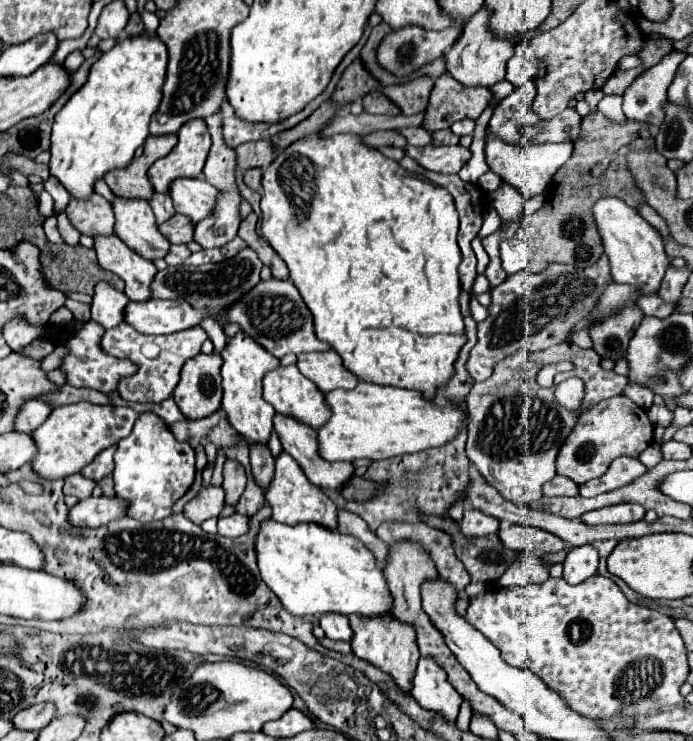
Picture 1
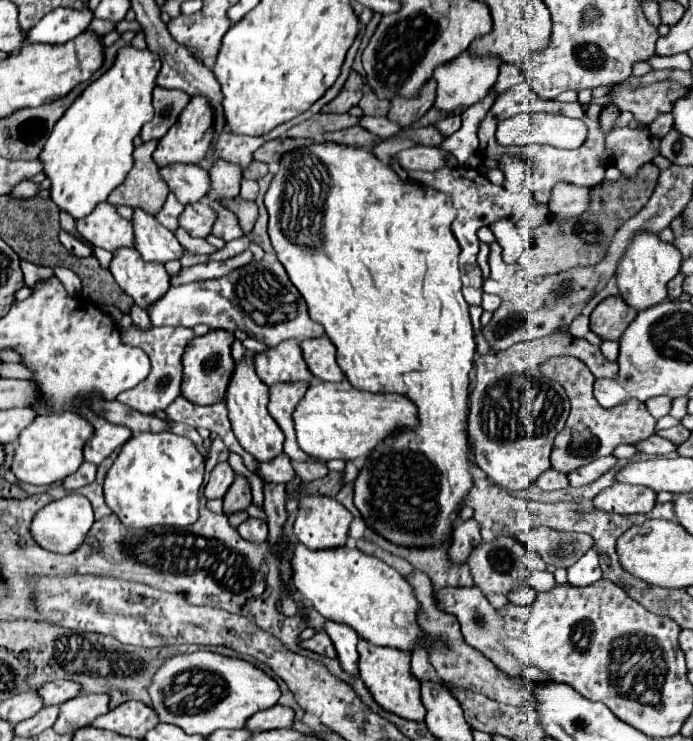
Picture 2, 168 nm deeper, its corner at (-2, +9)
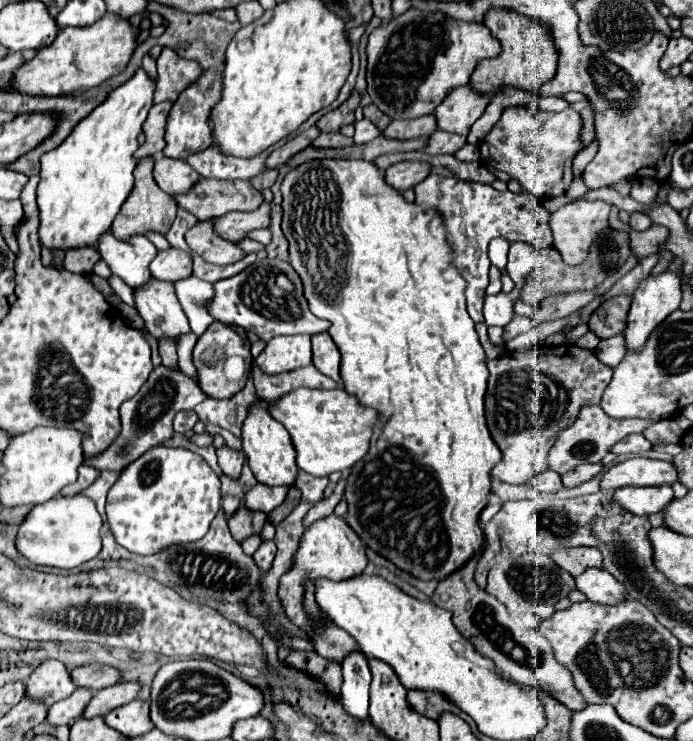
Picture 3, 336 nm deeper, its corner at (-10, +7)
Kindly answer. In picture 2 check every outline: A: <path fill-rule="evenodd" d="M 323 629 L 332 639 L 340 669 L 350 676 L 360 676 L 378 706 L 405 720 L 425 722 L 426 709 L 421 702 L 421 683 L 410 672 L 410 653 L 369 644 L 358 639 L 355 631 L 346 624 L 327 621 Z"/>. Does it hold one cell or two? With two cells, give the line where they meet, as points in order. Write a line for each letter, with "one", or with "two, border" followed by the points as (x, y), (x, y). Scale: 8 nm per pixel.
A: two, border (359, 639), (356, 645), (359, 675)

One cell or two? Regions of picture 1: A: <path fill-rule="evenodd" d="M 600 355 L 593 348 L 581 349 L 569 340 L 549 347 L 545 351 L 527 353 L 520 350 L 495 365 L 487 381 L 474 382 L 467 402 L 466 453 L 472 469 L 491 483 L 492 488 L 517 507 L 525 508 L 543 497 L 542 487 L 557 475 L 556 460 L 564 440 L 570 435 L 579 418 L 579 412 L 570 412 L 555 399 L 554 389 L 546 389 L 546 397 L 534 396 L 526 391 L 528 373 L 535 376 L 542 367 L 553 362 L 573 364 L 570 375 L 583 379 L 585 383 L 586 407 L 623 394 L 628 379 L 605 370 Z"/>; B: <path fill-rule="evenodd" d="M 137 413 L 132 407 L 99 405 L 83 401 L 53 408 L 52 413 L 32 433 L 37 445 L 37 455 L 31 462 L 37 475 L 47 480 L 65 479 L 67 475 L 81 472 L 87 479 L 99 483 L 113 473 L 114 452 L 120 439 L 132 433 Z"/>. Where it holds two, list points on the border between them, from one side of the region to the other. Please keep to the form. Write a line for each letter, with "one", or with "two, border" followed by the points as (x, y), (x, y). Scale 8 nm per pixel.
A: one
B: two, border (115, 446), (112, 444), (104, 448), (80, 471)

